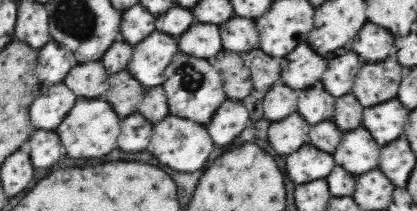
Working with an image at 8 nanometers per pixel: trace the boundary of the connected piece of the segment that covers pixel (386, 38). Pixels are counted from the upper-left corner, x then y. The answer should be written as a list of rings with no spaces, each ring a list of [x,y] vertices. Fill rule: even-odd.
[[[368,22],[360,30],[360,34],[354,38],[352,48],[361,59],[364,58],[363,62],[382,62],[384,58],[396,52],[394,36],[386,28],[380,28],[372,22]]]

